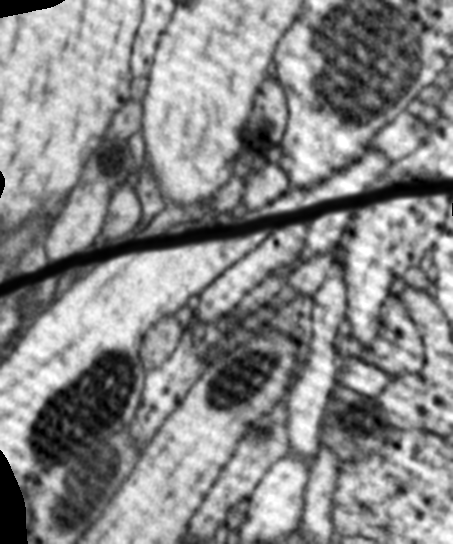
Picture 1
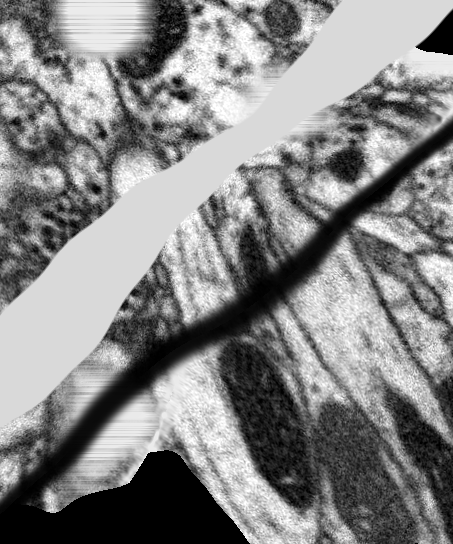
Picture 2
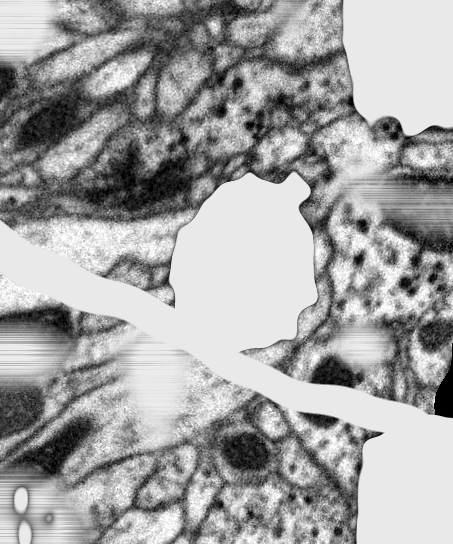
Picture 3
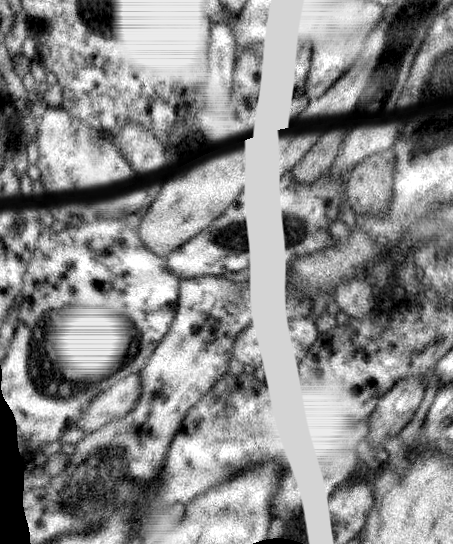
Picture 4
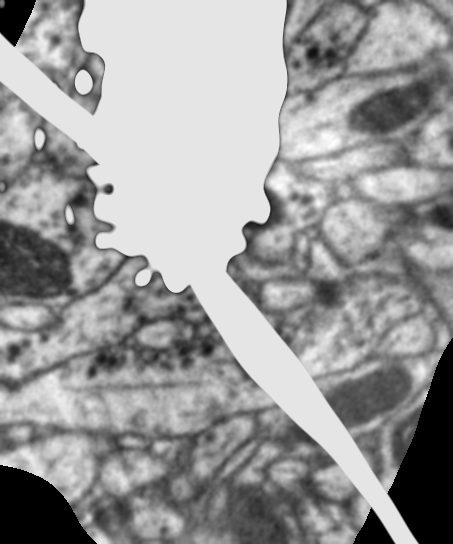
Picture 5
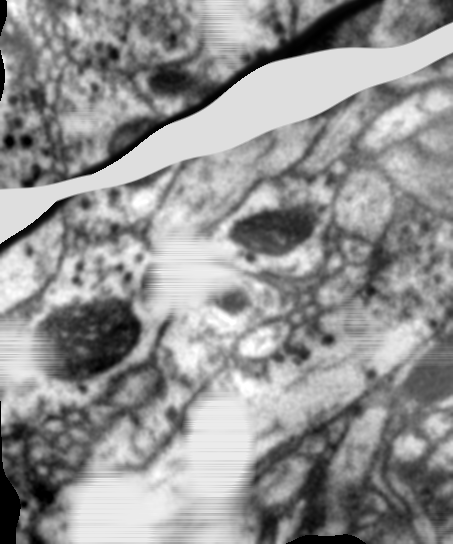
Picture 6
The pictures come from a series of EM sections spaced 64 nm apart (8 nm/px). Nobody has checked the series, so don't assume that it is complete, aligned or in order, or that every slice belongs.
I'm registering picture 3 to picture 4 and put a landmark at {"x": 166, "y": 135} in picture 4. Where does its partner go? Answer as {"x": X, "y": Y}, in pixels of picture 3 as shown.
{"x": 262, "y": 467}

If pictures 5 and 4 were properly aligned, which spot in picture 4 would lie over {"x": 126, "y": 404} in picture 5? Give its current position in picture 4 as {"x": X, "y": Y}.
{"x": 261, "y": 430}

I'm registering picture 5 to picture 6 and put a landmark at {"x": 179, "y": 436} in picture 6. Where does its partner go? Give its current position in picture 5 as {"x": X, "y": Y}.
{"x": 59, "y": 367}

